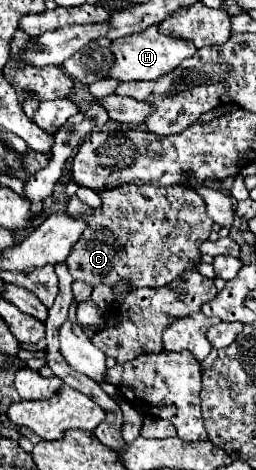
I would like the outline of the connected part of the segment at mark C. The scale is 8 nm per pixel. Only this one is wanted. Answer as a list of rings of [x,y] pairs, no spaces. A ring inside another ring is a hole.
[[[122,185],[110,193],[100,193],[102,207],[94,211],[94,215],[86,217],[86,233],[82,241],[74,245],[70,257],[66,259],[68,269],[74,279],[86,281],[90,285],[116,285],[122,279],[128,281],[128,289],[138,287],[162,287],[182,275],[188,267],[200,263],[198,245],[208,239],[214,221],[206,215],[206,203],[194,189],[186,189],[182,185],[174,187],[154,187],[154,185]]]

